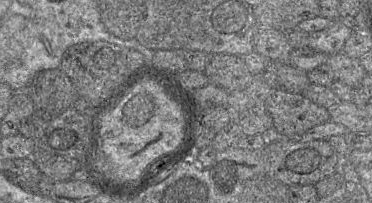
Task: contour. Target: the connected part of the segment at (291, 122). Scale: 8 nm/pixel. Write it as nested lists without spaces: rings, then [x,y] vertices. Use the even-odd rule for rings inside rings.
[[[272,89],[263,104],[272,119],[275,137],[300,138],[312,128],[330,120],[329,110],[303,93]]]

